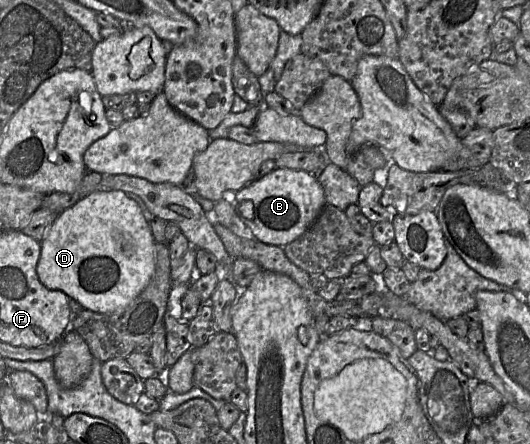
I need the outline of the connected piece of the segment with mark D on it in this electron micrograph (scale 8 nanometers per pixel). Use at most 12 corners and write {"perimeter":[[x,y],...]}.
{"perimeter":[[96,190],[58,214],[40,282],[101,314],[155,271],[138,203]]}

